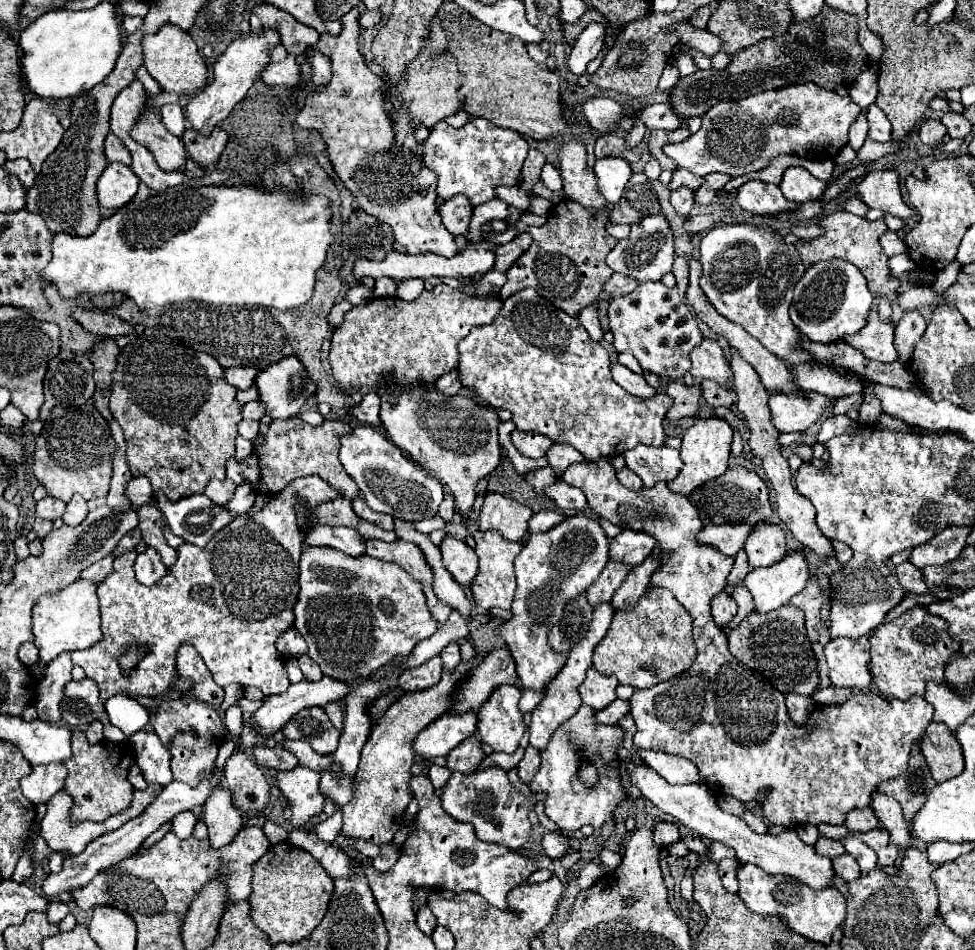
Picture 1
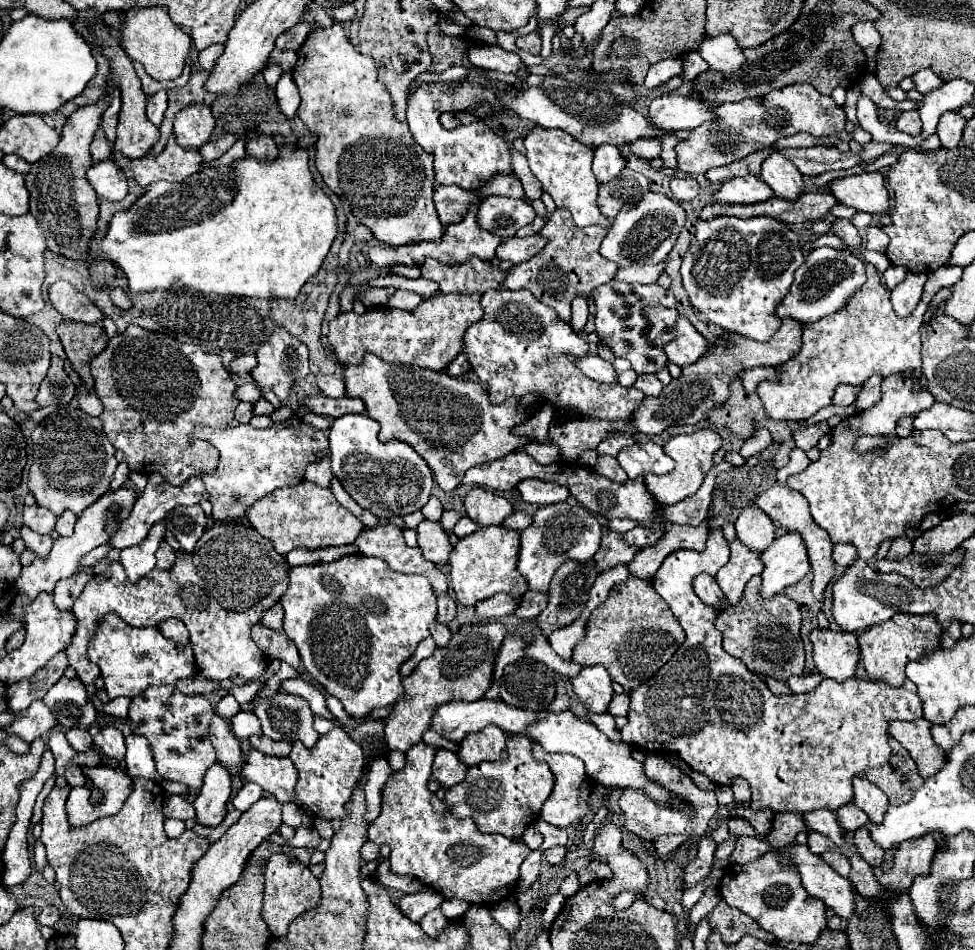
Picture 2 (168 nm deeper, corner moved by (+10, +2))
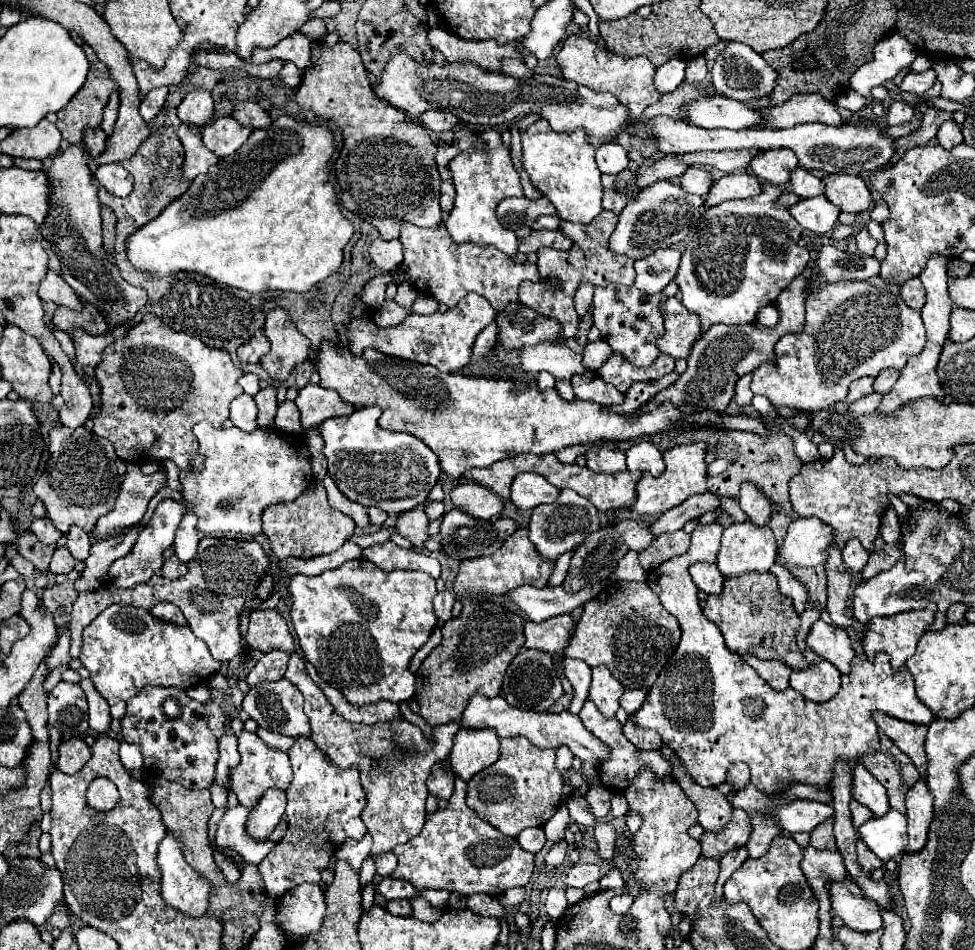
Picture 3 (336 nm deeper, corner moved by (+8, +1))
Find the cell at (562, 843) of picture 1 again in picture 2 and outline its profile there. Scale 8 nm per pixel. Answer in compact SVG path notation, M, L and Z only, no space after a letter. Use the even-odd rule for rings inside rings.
M528 827L524 833L522 833L522 841L530 847L530 849L538 849L542 845L542 833L536 831L536 827Z

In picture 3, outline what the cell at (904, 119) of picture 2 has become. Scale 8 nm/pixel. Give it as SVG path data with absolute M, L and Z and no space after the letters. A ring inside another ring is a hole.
M892 102L886 112L888 124L906 124L916 116L916 110L906 102Z

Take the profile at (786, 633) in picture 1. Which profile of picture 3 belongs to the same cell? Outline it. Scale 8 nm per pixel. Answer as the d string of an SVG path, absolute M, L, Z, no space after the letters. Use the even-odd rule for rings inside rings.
M742 574L742 578L726 580L720 596L708 596L704 614L722 630L726 646L734 654L752 654L760 660L780 660L792 670L800 670L804 660L800 648L796 646L800 618L792 600L780 594L774 574Z

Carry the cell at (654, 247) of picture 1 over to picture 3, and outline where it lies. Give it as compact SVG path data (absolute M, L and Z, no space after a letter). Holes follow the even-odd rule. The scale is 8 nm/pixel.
M668 180L656 182L648 188L644 188L620 212L618 226L610 236L608 248L612 252L628 256L632 260L642 260L660 248L672 248L674 244L682 242L690 234L692 226L700 220L700 212L698 212L700 204L702 204L700 196L686 194L676 184L670 184Z

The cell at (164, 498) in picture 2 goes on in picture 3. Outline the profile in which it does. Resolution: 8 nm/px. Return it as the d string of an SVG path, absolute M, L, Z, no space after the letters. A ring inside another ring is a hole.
M132 526L126 534L106 538L102 542L96 542L90 548L90 556L86 558L86 570L82 572L82 578L74 582L78 592L88 592L88 590L98 590L98 586L106 580L106 572L110 564L118 558L124 558L130 548L136 544L138 534L142 532L144 526Z

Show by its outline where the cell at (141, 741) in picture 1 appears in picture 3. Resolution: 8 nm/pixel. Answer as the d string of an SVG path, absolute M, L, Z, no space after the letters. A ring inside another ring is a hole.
M120 742L120 760L126 770L140 770L144 764L140 746L134 746L130 742Z

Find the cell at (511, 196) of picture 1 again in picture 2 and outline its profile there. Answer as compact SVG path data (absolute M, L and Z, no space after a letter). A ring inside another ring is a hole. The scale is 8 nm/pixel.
M456 185L450 187L434 187L434 203L438 209L438 217L442 225L452 225L460 223L460 219L468 213L470 201L476 201L476 195L472 191L460 189Z

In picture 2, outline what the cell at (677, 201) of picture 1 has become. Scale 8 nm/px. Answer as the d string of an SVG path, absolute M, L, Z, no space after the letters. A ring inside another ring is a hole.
M674 177L670 189L672 189L672 197L680 203L692 201L700 193L700 185L694 177Z

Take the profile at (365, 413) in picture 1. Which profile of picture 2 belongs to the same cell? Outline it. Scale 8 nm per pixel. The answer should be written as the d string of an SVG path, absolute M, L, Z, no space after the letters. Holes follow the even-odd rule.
M322 393L304 397L302 405L308 407L316 415L324 415L324 417L332 417L332 419L342 417L346 413L364 413L364 403L360 399L350 399L350 397L332 399Z

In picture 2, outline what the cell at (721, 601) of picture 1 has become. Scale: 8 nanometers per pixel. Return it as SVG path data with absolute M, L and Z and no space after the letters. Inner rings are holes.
M700 573L700 575L696 575L696 579L694 579L694 591L696 591L696 595L706 603L706 605L718 605L718 603L722 603L722 599L724 599L724 593L722 593L722 589L718 587L718 583L716 583L716 579L712 577L712 575L706 575L706 573Z

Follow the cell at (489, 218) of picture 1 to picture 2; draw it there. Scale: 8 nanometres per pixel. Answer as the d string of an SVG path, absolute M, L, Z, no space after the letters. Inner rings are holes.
M486 197L478 209L480 227L508 239L516 235L516 231L534 221L536 213L532 205L524 199L510 197Z

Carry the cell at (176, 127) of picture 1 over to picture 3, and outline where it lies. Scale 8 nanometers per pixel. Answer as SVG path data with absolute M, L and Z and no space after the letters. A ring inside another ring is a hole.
M158 88L158 90L152 90L150 94L144 96L144 100L140 104L140 114L146 122L150 122L158 116L158 112L162 110L162 106L166 102L166 96L168 96L168 88Z

